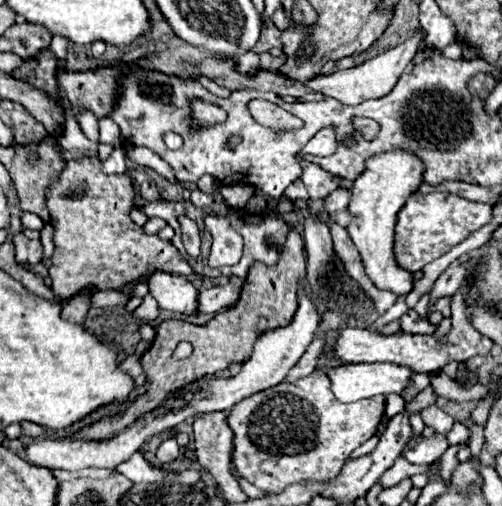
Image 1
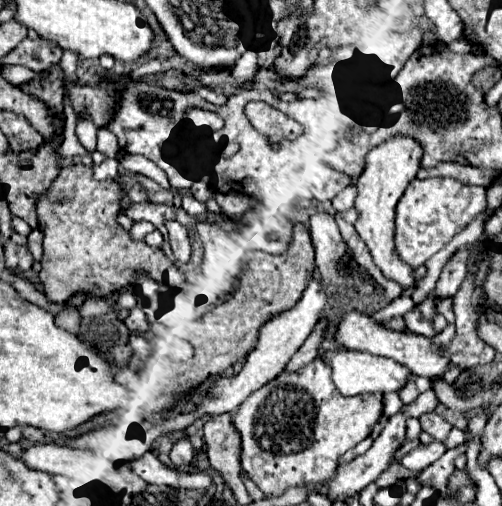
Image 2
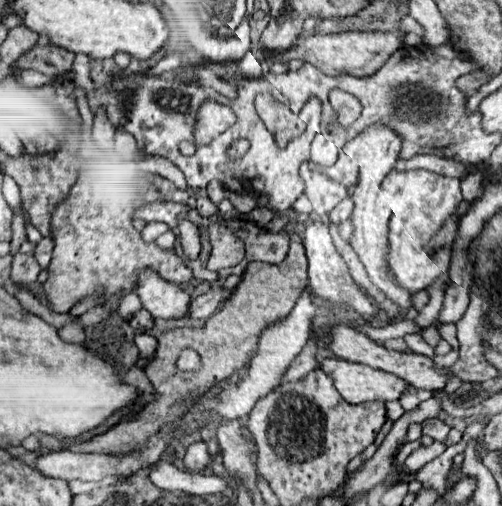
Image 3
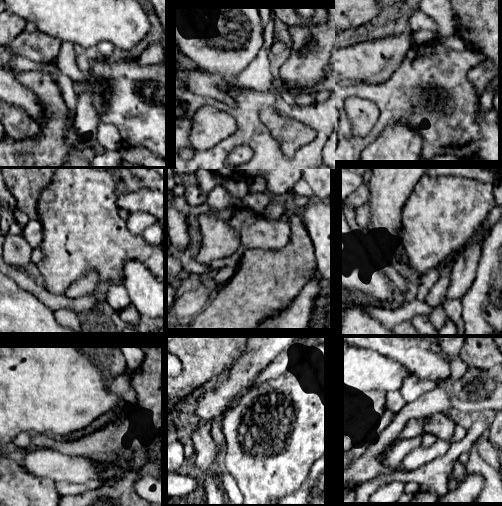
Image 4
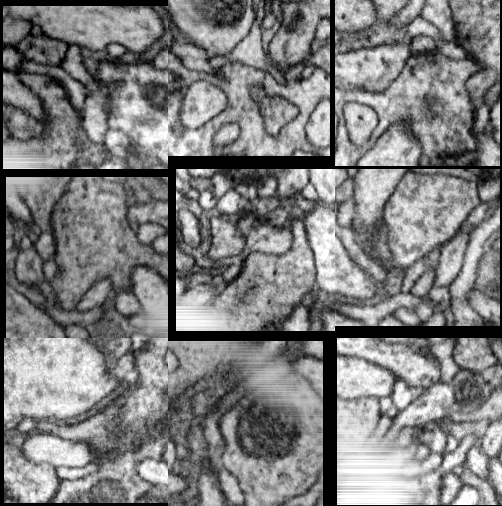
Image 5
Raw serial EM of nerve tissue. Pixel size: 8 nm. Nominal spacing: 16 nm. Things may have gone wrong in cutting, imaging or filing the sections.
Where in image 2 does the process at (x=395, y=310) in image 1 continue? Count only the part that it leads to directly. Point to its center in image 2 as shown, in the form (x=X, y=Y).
(x=399, y=308)

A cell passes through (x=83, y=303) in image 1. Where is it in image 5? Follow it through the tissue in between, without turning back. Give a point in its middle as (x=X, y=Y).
(x=78, y=334)

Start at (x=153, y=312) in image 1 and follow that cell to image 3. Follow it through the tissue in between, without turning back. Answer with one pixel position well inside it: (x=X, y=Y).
(x=144, y=323)

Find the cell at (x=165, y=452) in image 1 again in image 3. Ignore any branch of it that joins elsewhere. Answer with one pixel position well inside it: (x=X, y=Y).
(x=197, y=458)

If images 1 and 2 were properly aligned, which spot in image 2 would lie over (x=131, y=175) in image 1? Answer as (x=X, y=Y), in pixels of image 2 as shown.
(x=122, y=180)

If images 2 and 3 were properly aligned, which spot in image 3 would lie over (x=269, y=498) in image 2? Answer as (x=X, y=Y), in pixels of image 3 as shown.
(x=285, y=505)

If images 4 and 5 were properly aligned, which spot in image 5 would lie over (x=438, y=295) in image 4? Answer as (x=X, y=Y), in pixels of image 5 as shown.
(x=424, y=286)

